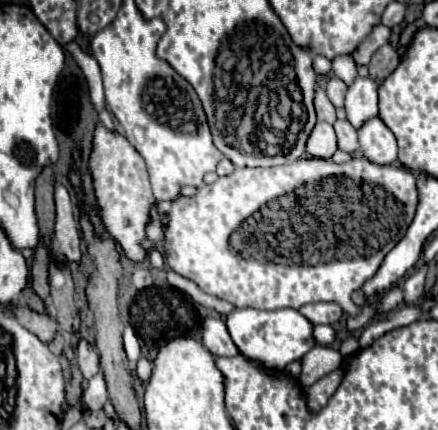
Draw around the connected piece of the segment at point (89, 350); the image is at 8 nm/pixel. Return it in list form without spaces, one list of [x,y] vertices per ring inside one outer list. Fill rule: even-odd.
[[[84,339],[78,343],[76,359],[78,359],[78,367],[80,367],[82,375],[84,375],[84,379],[92,379],[92,377],[100,371],[98,353],[96,353],[96,349],[94,349],[88,341],[84,341]]]

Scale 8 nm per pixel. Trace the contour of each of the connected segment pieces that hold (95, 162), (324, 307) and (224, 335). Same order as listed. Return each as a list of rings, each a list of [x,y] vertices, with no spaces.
[[[102,125],[94,131],[94,151],[90,155],[90,171],[94,177],[94,189],[98,205],[102,207],[102,221],[110,233],[110,237],[116,239],[116,243],[122,245],[124,253],[132,261],[142,261],[146,257],[146,251],[140,247],[140,241],[146,237],[146,225],[148,225],[148,209],[156,203],[150,193],[150,183],[146,177],[146,165],[140,157],[140,153],[126,141],[120,133],[110,133]]]
[[[310,303],[310,305],[304,305],[300,313],[312,325],[320,325],[320,323],[336,323],[342,315],[342,309],[340,305],[334,305],[334,303]]]
[[[204,317],[202,319],[202,343],[214,353],[216,357],[232,357],[238,353],[238,347],[230,339],[230,333],[226,329],[226,323],[222,319]]]

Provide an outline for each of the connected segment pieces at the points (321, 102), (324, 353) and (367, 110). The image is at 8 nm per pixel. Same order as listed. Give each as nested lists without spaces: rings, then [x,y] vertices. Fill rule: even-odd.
[[[316,89],[316,97],[314,97],[314,105],[316,105],[316,113],[318,113],[318,121],[326,121],[326,123],[334,123],[336,121],[336,109],[332,105],[332,101],[328,99],[324,89]]]
[[[316,345],[312,347],[306,357],[302,357],[302,373],[300,381],[302,385],[314,385],[324,375],[332,373],[342,363],[342,355],[336,349]]]
[[[356,77],[348,87],[346,115],[356,129],[366,119],[378,115],[378,83],[372,77]]]

